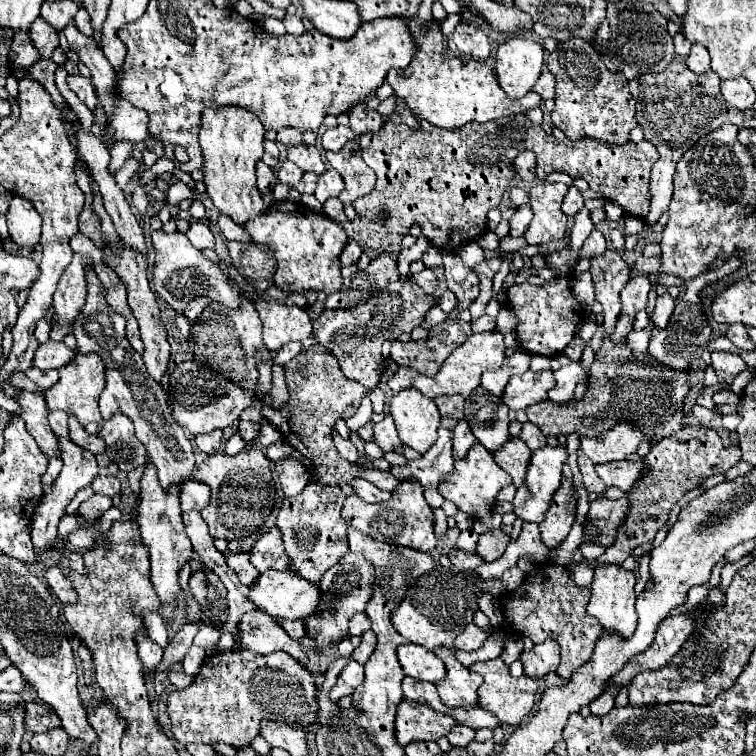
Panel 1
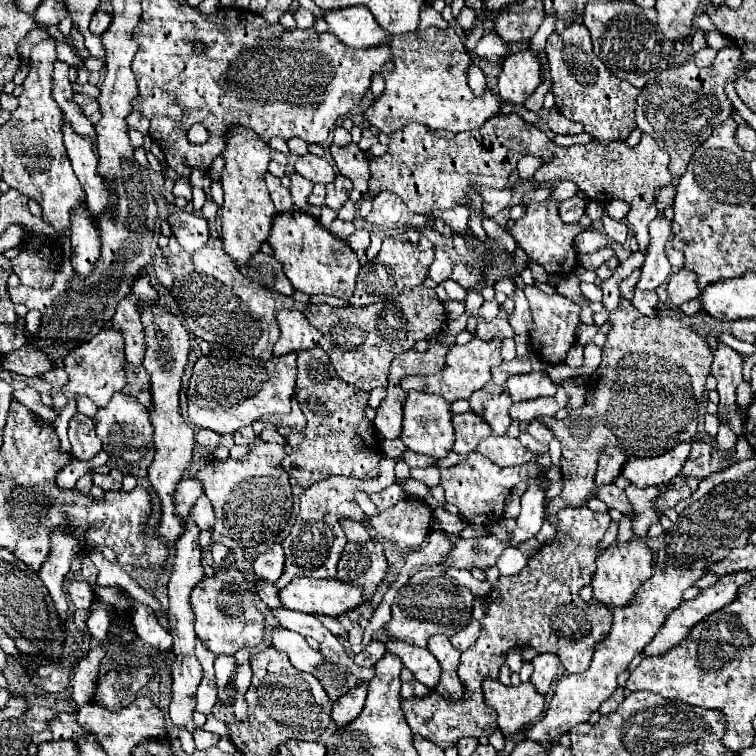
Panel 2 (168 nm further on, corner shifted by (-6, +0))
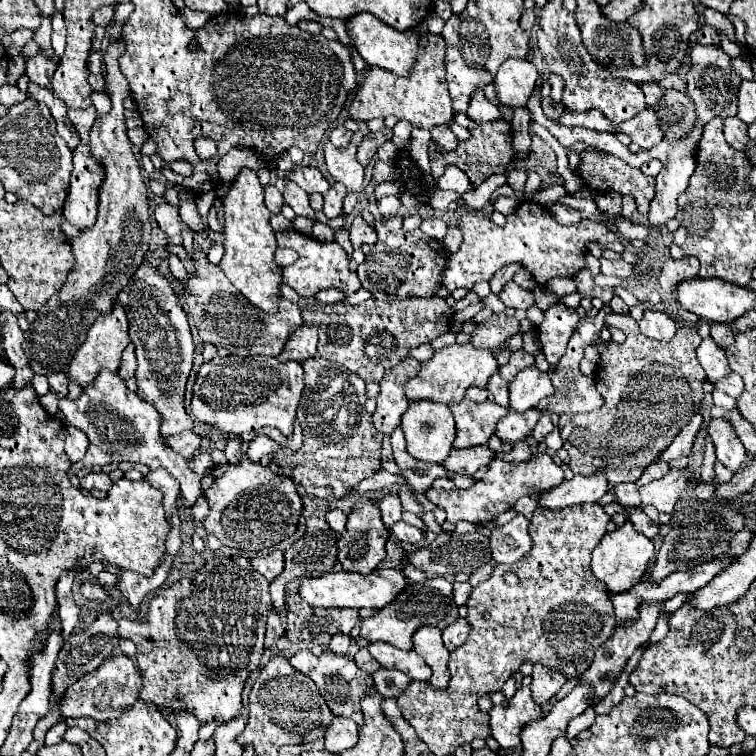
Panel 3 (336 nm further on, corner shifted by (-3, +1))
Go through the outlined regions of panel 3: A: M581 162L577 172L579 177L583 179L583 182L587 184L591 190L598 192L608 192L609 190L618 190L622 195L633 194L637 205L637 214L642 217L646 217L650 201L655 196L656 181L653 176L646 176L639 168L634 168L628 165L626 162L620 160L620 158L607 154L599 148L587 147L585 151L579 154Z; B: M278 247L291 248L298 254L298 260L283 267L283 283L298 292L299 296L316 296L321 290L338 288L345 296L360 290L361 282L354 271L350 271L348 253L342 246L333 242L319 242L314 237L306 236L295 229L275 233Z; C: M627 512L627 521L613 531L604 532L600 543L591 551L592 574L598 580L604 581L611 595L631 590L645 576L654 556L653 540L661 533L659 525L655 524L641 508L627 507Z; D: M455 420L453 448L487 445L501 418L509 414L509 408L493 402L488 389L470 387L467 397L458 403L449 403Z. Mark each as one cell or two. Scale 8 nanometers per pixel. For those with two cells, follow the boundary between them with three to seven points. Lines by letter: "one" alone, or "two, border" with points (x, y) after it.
A: one
B: one
C: two, border (627, 521), (639, 531), (652, 541)
D: two, border (467, 397), (478, 402), (492, 402)

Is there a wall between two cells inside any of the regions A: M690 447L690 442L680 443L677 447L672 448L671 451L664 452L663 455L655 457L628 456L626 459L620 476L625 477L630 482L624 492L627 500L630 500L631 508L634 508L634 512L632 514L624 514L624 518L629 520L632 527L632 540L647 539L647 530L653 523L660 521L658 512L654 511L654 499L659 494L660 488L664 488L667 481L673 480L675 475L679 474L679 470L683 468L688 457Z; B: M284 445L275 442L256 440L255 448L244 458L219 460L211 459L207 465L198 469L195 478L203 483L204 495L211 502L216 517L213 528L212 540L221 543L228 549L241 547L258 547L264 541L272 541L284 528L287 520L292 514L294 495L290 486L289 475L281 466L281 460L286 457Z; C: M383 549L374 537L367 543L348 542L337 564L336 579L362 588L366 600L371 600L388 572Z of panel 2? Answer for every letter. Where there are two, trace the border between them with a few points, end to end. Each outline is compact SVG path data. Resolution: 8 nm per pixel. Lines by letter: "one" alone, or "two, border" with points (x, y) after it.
A: two, border (630, 484), (632, 483), (640, 488), (647, 486), (657, 486), (659, 488)
B: one
C: one

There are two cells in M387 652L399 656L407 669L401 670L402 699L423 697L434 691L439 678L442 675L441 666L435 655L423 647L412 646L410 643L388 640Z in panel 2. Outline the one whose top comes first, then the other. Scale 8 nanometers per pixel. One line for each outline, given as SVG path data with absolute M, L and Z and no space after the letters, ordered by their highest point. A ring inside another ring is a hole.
M388 640L387 652L399 656L405 668L423 683L423 686L434 688L442 675L441 666L435 655L423 647L412 646L410 643Z
M407 669L401 670L401 689L400 694L402 699L412 699L412 697L423 697L428 695L434 688L423 686L423 683L417 681L411 671Z

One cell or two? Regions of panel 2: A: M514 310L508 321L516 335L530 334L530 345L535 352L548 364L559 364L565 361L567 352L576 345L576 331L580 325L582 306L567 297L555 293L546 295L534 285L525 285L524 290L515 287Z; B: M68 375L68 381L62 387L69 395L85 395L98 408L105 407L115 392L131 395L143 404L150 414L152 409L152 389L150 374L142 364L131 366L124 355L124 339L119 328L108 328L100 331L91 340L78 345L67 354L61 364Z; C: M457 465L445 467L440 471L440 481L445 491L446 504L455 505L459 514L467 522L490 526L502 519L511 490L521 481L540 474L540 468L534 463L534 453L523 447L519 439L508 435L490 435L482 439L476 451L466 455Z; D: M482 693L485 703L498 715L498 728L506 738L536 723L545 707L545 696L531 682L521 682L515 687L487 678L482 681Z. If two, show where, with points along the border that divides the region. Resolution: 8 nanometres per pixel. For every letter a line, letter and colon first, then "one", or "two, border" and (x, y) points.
A: two, border (524, 290), (523, 293), (528, 303), (532, 320), (530, 333)
B: two, border (126, 362), (123, 365), (125, 384), (120, 391)
C: two, border (476, 451), (484, 454), (500, 466), (520, 465), (531, 459), (533, 460)
D: one

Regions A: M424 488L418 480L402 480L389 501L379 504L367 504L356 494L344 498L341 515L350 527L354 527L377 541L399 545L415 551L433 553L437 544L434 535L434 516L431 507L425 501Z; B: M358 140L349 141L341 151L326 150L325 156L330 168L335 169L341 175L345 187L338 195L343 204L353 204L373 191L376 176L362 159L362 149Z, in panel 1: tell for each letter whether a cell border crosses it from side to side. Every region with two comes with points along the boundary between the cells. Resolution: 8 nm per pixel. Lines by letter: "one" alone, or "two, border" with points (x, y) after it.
A: one
B: one

